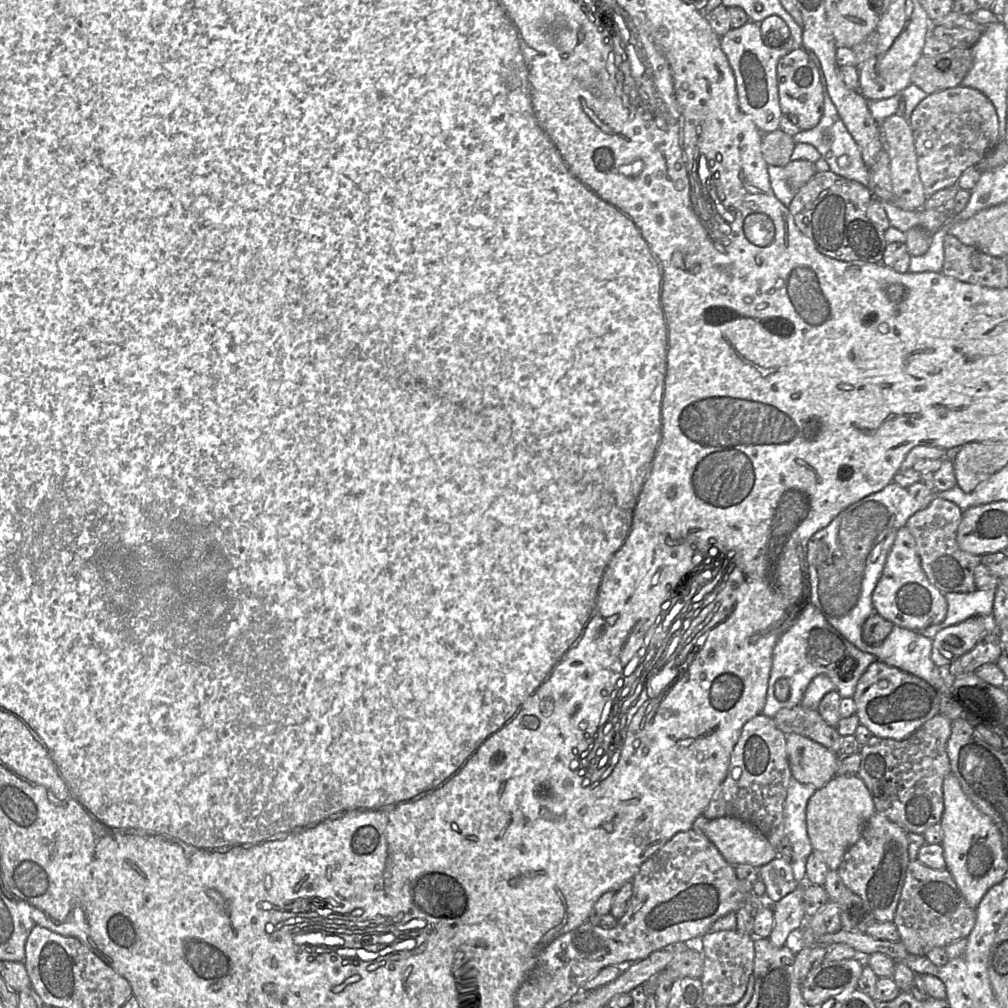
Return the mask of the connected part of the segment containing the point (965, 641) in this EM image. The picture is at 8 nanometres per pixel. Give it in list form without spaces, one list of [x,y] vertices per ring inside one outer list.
[[[974,616],[940,630],[933,638],[931,657],[940,667],[948,667],[956,658],[971,650],[985,635],[997,631],[992,616]]]

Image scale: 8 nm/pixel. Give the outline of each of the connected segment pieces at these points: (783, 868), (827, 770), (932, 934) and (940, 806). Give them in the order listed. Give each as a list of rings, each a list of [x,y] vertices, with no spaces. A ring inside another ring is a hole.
[[[779,856],[761,866],[758,872],[766,887],[766,905],[773,906],[799,886],[793,876],[790,863]]]
[[[795,733],[786,735],[785,741],[793,779],[820,789],[836,776],[840,761],[839,754]]]
[[[918,860],[909,862],[893,922],[910,955],[926,956],[935,947],[967,938],[975,921],[976,910],[967,904],[947,869],[935,870]]]
[[[937,714],[901,741],[872,736],[864,746],[860,747],[861,763],[857,775],[869,790],[875,811],[908,833],[923,834],[930,826],[940,823],[944,810],[943,782],[951,773],[947,754],[951,723],[952,721]]]

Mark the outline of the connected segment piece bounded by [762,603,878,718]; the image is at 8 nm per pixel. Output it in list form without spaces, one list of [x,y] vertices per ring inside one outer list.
[[[807,603],[792,626],[778,640],[773,650],[772,666],[762,712],[765,716],[773,718],[782,708],[800,705],[807,686],[818,675],[826,675],[842,699],[852,698],[861,676],[876,661],[878,661],[877,657],[856,648],[827,621],[826,617],[815,605]]]

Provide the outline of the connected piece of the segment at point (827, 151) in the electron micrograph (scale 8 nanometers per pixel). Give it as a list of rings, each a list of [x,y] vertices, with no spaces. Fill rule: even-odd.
[[[806,51],[816,65],[819,72],[824,97],[824,111],[819,123],[815,127],[809,130],[799,131],[796,135],[793,136],[793,140],[795,143],[811,144],[821,154],[822,157],[814,162],[816,171],[818,170],[821,172],[830,170],[841,177],[859,182],[863,186],[868,187],[869,169],[866,167],[856,142],[848,132],[846,126],[838,114],[834,103],[829,96],[824,72],[820,61],[812,51]]]

